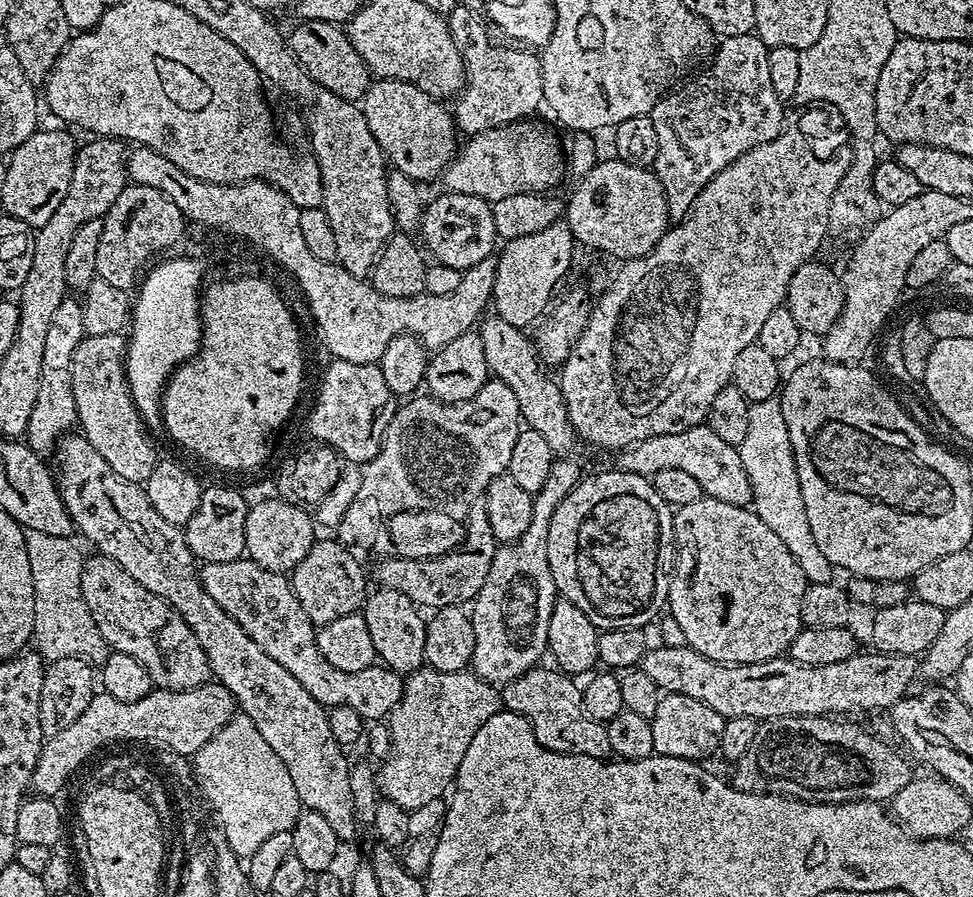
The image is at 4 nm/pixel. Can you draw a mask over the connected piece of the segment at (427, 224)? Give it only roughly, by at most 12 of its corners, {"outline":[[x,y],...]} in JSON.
{"outline":[[445,191],[419,233],[437,264],[467,270],[497,251],[493,205]]}

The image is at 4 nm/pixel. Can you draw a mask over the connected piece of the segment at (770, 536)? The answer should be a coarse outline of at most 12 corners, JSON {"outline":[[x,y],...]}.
{"outline":[[751,507],[675,509],[666,608],[719,664],[783,657],[809,582]]}

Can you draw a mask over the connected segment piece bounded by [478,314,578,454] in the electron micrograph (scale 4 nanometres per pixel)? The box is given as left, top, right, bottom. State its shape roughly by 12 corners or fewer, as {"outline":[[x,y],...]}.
{"outline":[[497,314],[479,321],[488,371],[518,398],[521,421],[572,454],[564,392],[533,337]]}

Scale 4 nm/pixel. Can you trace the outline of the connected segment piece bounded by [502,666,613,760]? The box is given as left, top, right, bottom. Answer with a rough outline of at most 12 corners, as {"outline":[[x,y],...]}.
{"outline":[[555,666],[503,685],[546,750],[608,760],[607,723]]}

